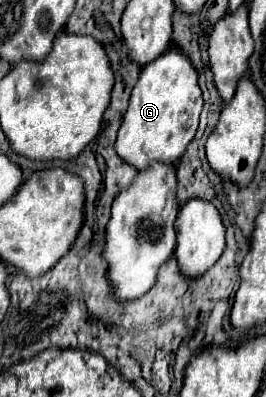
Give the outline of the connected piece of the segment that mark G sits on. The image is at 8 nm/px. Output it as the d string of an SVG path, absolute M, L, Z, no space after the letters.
M169 48L163 52L163 56L143 66L131 92L129 108L123 116L115 144L117 154L125 162L133 164L137 170L145 170L155 160L173 164L179 160L179 156L183 156L187 144L195 136L203 108L203 96L197 80L197 70L179 48Z

